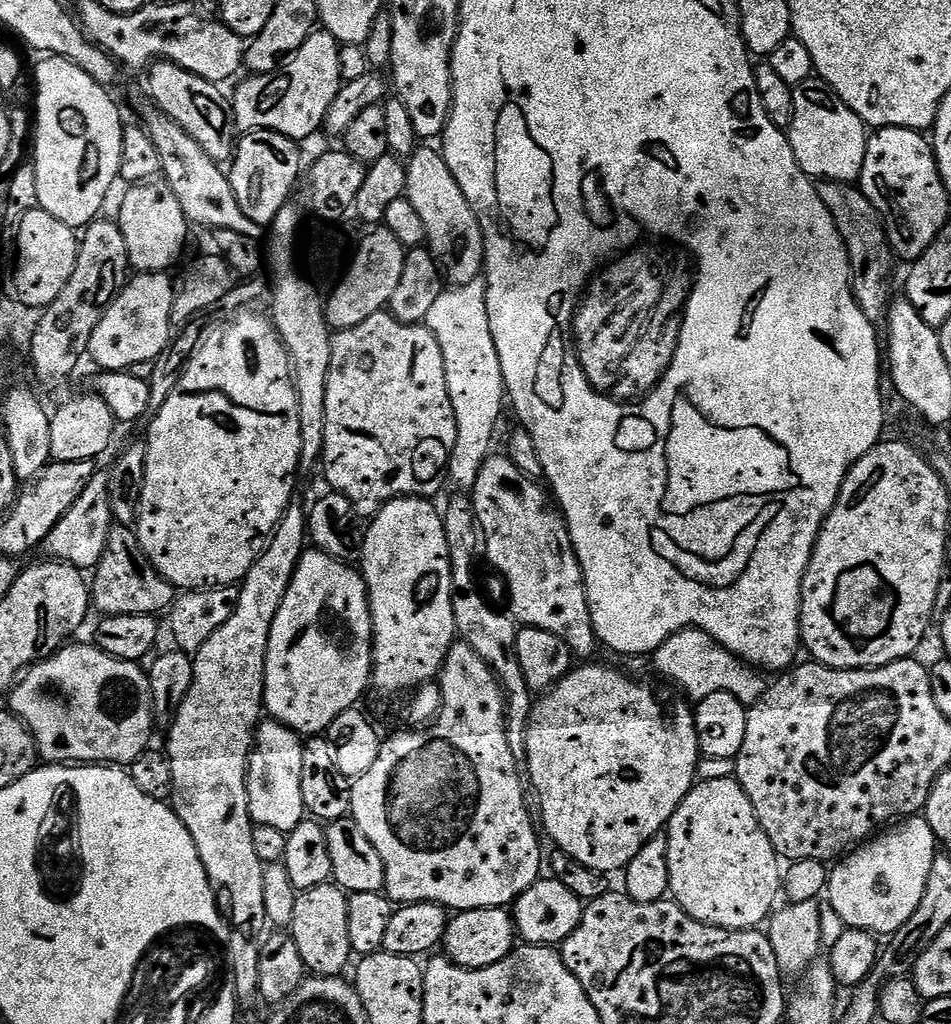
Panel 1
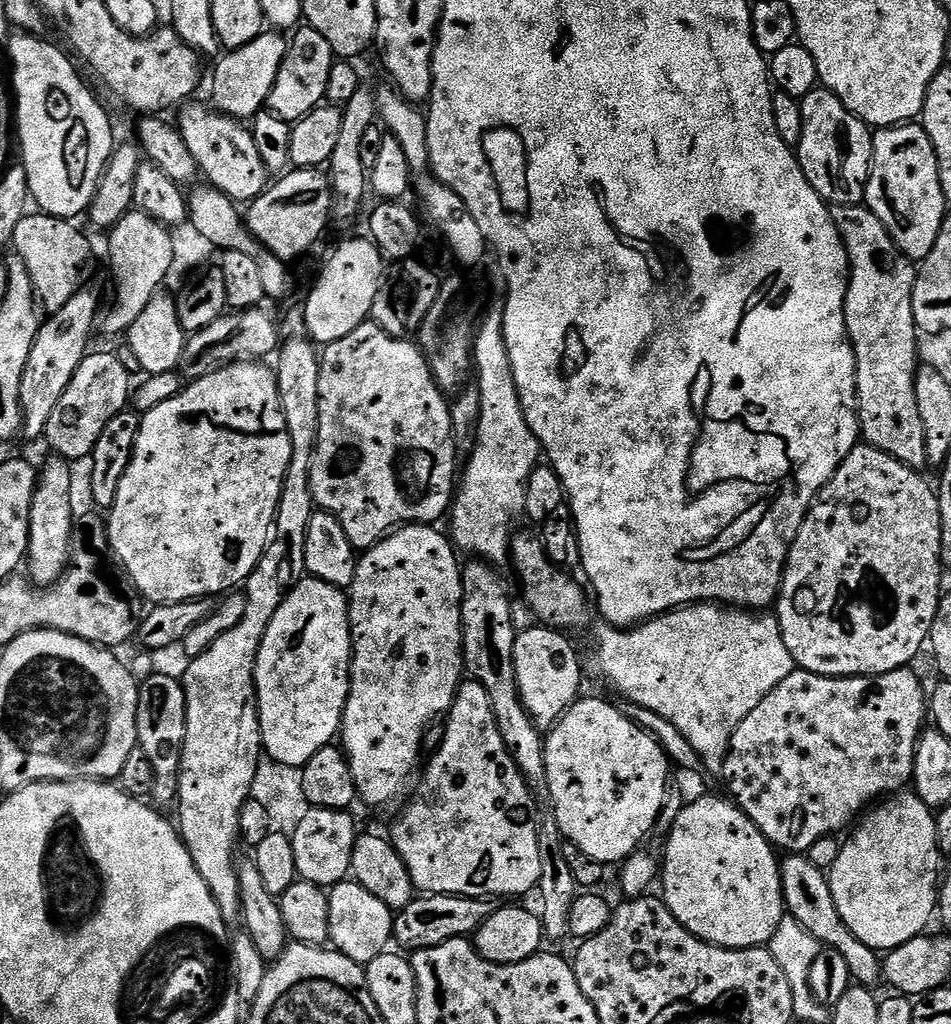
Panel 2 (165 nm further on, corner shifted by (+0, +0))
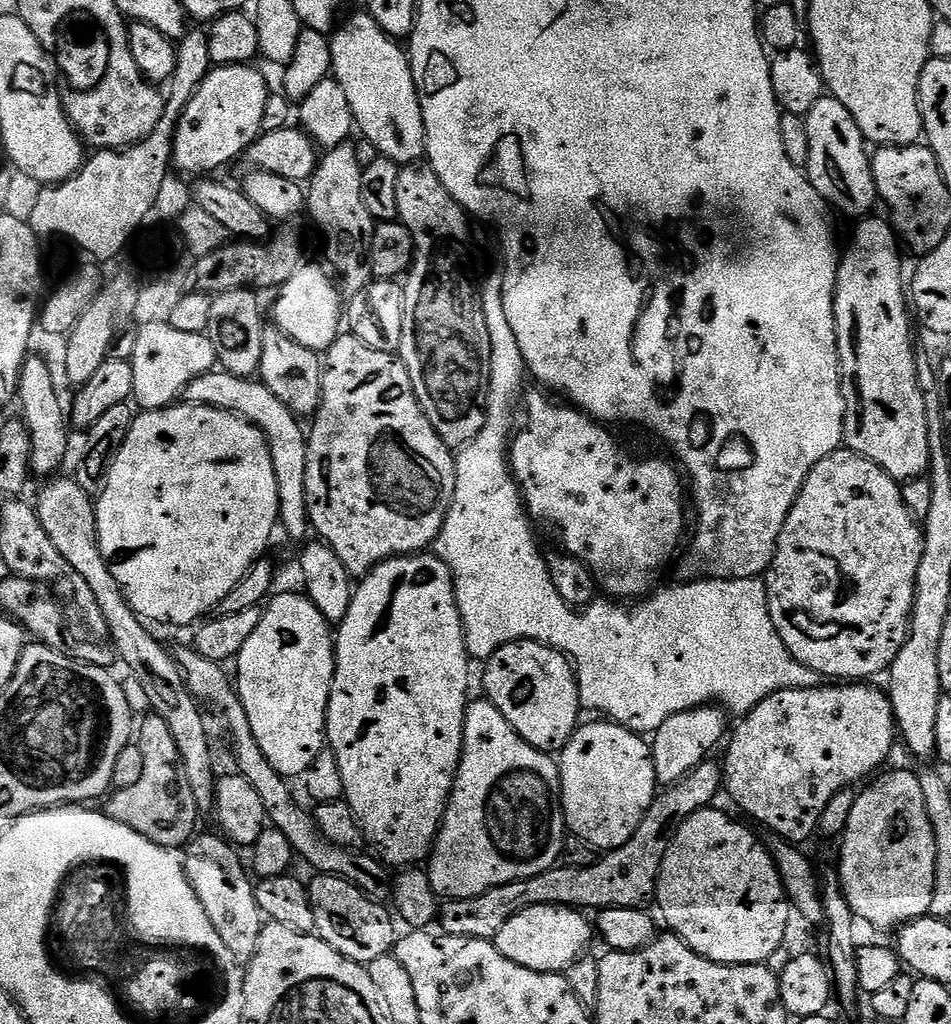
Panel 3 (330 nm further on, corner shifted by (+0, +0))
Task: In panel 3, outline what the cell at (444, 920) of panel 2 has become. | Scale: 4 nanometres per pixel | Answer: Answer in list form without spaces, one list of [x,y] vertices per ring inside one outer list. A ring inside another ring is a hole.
[[[712,763],[699,764],[684,779],[665,787],[646,810],[636,833],[620,848],[605,851],[594,866],[557,866],[525,880],[494,886],[480,896],[461,900],[445,899],[440,905],[439,931],[445,936],[492,940],[498,930],[502,930],[502,926],[514,918],[514,914],[534,906],[561,904],[564,908],[577,910],[644,908],[647,900],[651,901],[655,897],[660,871],[676,832],[684,825],[686,818],[709,807],[714,796],[722,789],[721,765]]]

